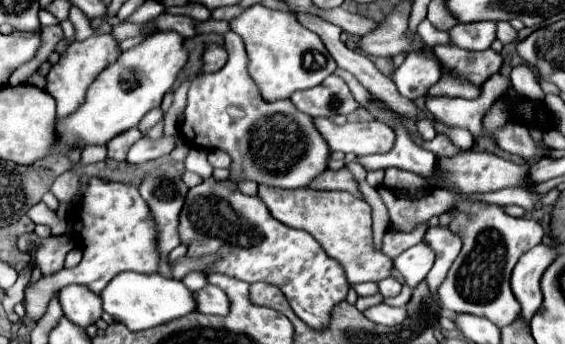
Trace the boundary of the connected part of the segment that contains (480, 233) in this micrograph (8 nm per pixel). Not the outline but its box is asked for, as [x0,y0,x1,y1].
[439,203,543,327]

